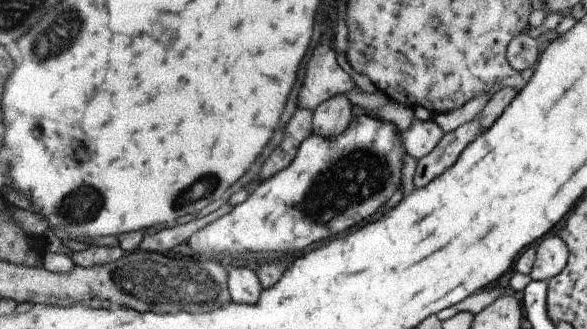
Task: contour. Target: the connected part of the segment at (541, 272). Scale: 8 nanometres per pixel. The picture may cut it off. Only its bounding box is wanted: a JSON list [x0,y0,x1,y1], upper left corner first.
[530,237,568,281]

